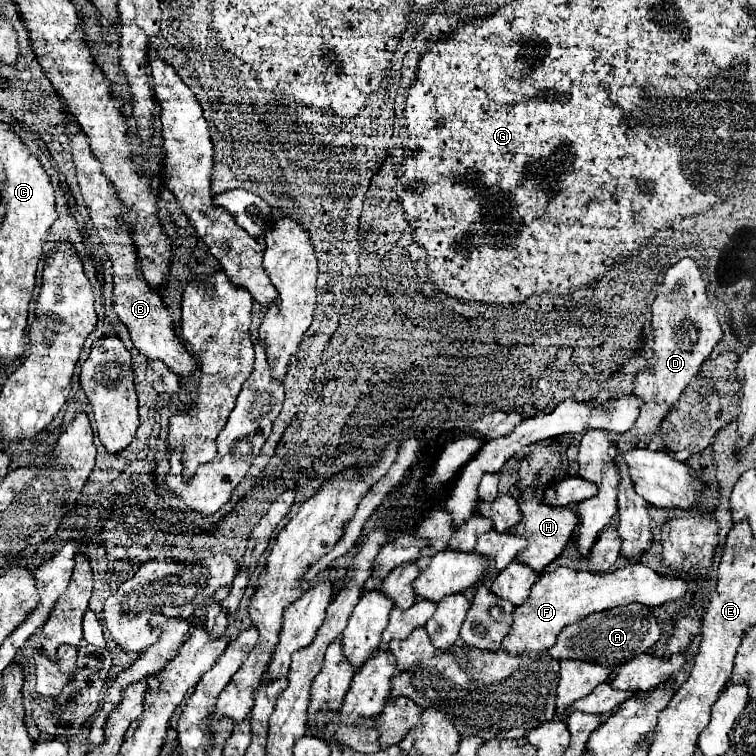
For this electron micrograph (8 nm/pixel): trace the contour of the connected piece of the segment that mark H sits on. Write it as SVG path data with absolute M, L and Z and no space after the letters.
M538 443L534 445L534 451L528 459L520 461L518 465L518 479L520 479L520 489L522 489L522 499L520 499L520 511L522 511L522 521L512 527L512 535L520 535L528 541L528 547L516 555L518 563L528 565L536 573L542 573L556 557L562 555L566 549L568 541L572 539L574 527L578 525L578 517L574 511L568 507L550 507L544 503L544 493L552 483L552 473L560 469L560 451L554 443Z

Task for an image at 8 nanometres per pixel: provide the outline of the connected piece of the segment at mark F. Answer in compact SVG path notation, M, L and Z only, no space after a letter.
M628 563L614 573L592 575L588 571L572 571L568 567L556 567L536 581L526 603L514 609L514 625L510 635L504 639L502 649L508 653L524 651L544 651L556 643L558 633L568 627L568 623L578 623L580 619L600 613L612 607L622 607L628 603L642 603L648 607L658 607L666 601L684 597L688 585L684 579L670 579L654 573L642 563Z

